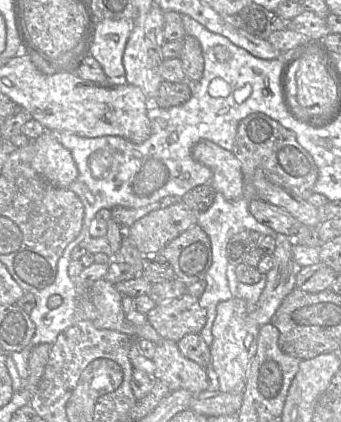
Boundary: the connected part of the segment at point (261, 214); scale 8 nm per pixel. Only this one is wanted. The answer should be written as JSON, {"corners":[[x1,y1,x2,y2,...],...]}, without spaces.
{"corners":[[257,197,250,200,249,211,259,222,289,237,295,237,302,225,285,209]]}

